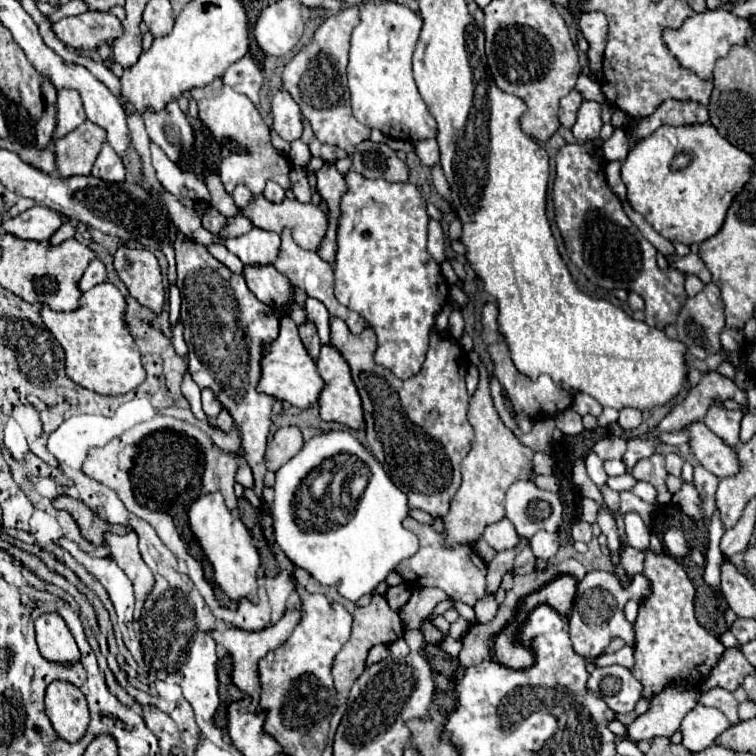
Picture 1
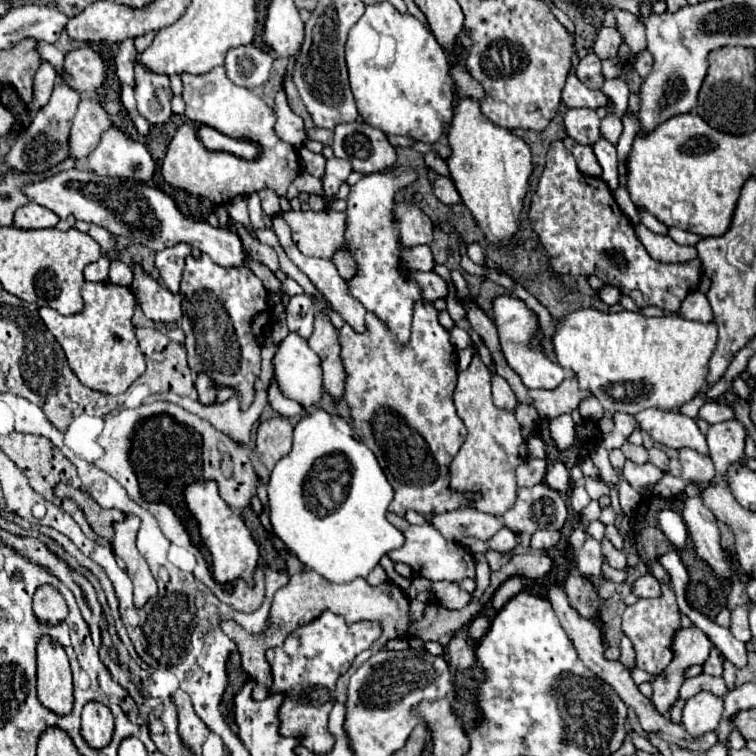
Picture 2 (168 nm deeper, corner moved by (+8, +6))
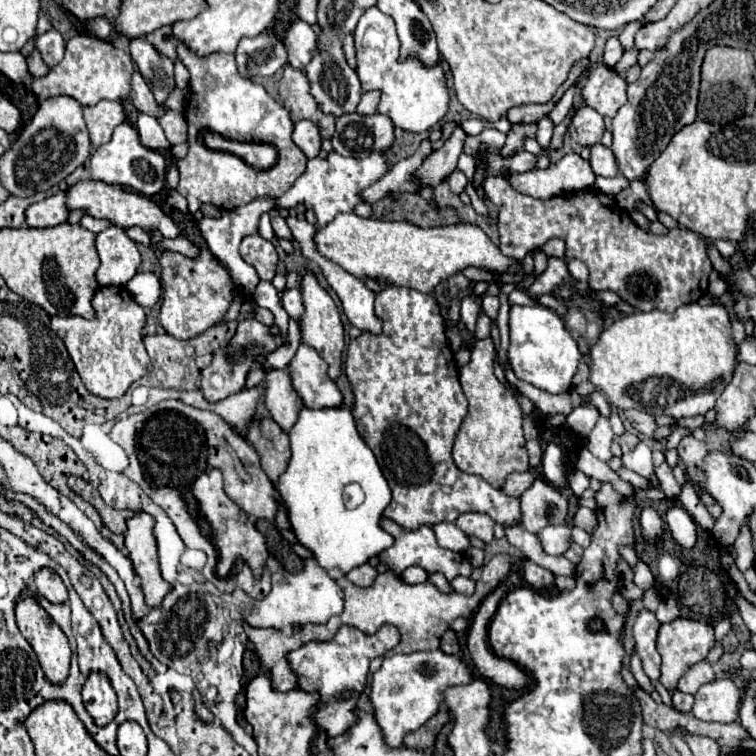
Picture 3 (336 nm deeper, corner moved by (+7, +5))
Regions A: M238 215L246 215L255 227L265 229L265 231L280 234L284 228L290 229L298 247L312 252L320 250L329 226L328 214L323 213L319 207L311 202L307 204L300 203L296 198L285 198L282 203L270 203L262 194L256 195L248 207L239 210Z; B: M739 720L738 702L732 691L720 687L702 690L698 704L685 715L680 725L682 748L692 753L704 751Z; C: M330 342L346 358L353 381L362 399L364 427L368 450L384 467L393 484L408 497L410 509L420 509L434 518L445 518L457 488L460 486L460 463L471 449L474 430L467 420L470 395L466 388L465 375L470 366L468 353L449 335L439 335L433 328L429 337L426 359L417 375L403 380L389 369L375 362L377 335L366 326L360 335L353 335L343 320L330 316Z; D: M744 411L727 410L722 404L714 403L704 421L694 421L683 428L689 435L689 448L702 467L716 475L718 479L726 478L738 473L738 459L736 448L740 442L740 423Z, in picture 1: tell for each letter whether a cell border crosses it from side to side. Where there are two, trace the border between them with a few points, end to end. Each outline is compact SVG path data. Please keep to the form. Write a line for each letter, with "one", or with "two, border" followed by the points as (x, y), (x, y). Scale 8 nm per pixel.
A: one
B: two, border (698, 704), (718, 708), (732, 723)
C: one
D: two, border (704, 421), (704, 424), (723, 442), (735, 448)

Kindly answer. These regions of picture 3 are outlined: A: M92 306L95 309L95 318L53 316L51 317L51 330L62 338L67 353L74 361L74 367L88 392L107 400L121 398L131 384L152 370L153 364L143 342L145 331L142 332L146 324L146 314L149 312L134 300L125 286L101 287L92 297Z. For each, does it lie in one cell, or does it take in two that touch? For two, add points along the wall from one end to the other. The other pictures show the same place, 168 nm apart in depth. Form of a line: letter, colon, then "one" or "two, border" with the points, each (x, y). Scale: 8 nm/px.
A: one

